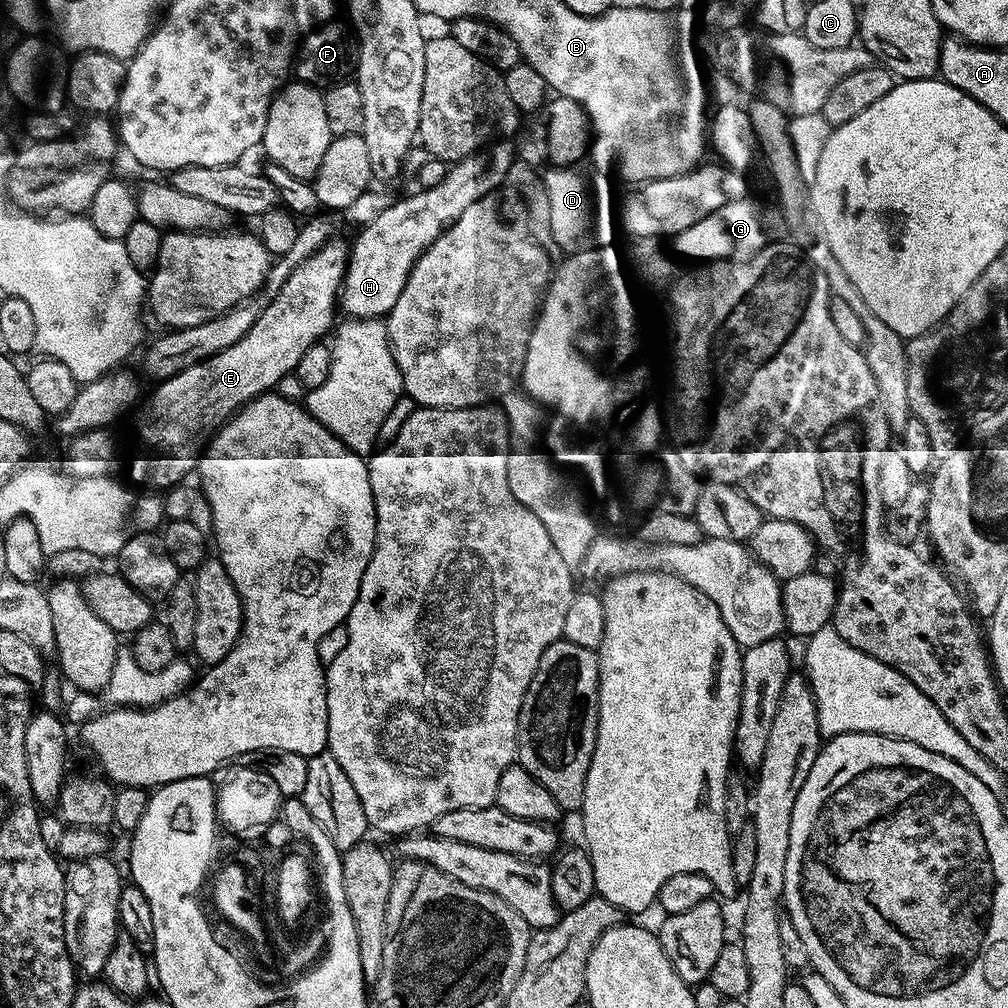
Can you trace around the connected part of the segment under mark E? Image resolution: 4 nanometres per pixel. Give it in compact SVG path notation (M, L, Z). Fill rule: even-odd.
M342 238L331 240L302 262L301 266L286 278L286 283L267 304L266 310L262 312L254 326L242 338L238 338L234 346L227 347L221 354L214 354L182 370L177 376L161 380L155 385L156 389L153 390L152 397L144 408L146 415L153 416L154 424L145 430L144 438L156 449L149 456L133 458L133 481L131 480L133 485L147 486L152 490L167 490L181 483L190 469L197 467L198 464L196 436L201 442L207 441L225 421L232 419L255 397L271 393L283 376L295 371L299 359L306 354L306 350L324 337L322 335L326 332L328 334L333 329L340 284L344 278L344 268L350 251L349 243L343 240Z

